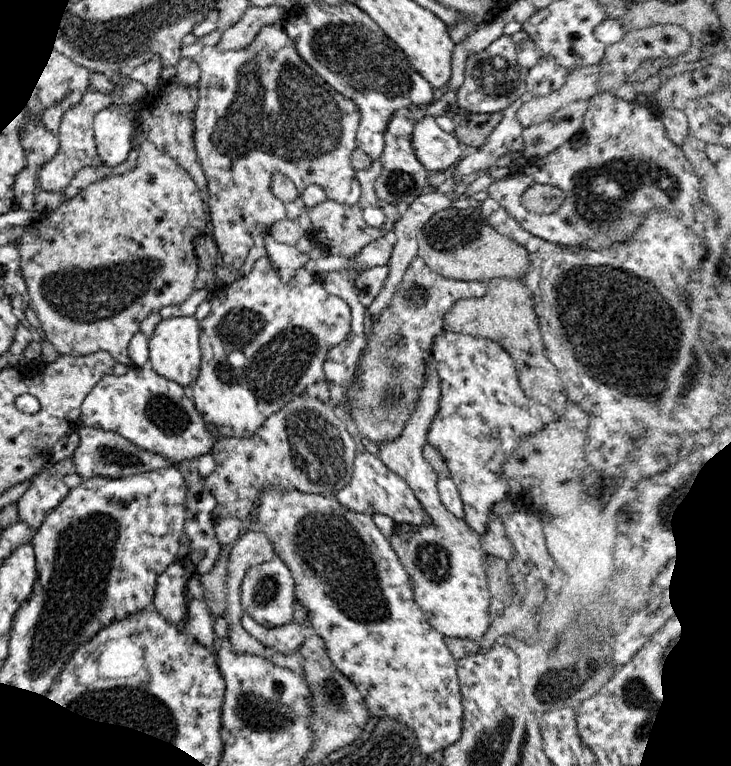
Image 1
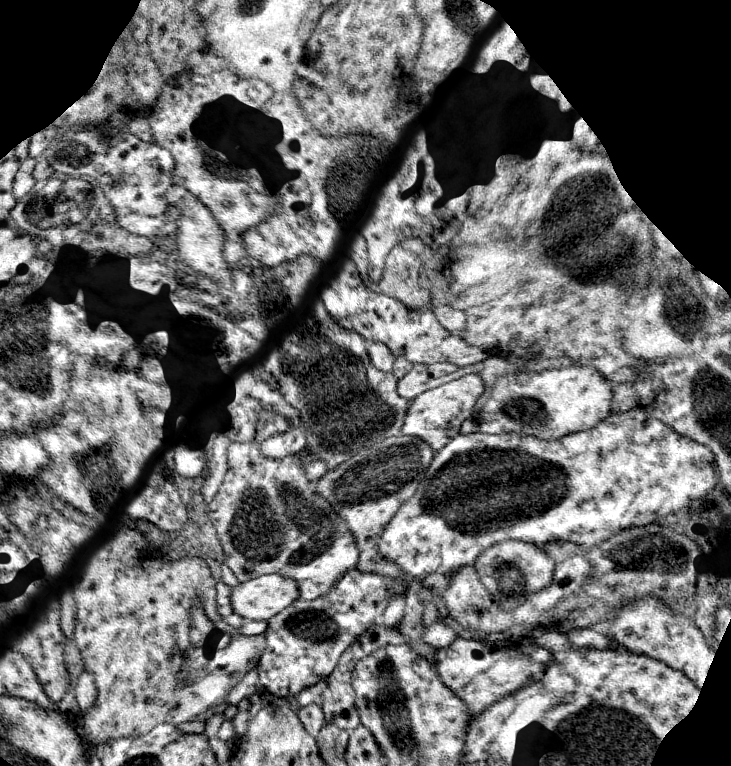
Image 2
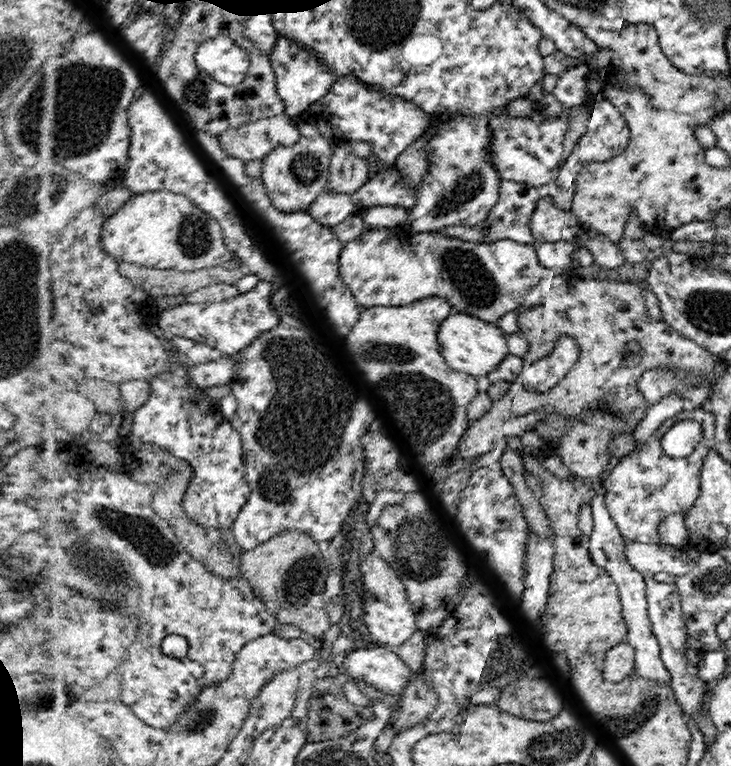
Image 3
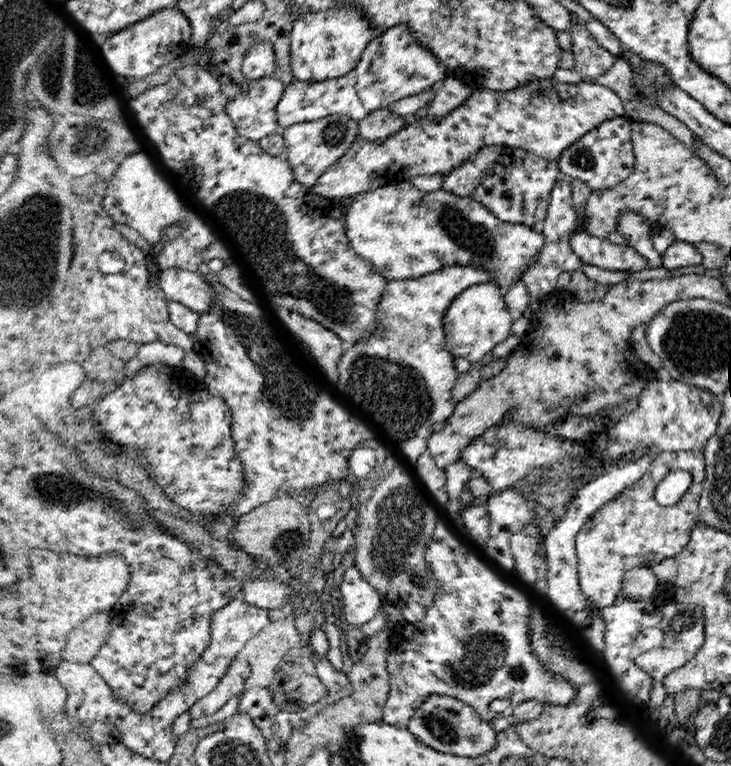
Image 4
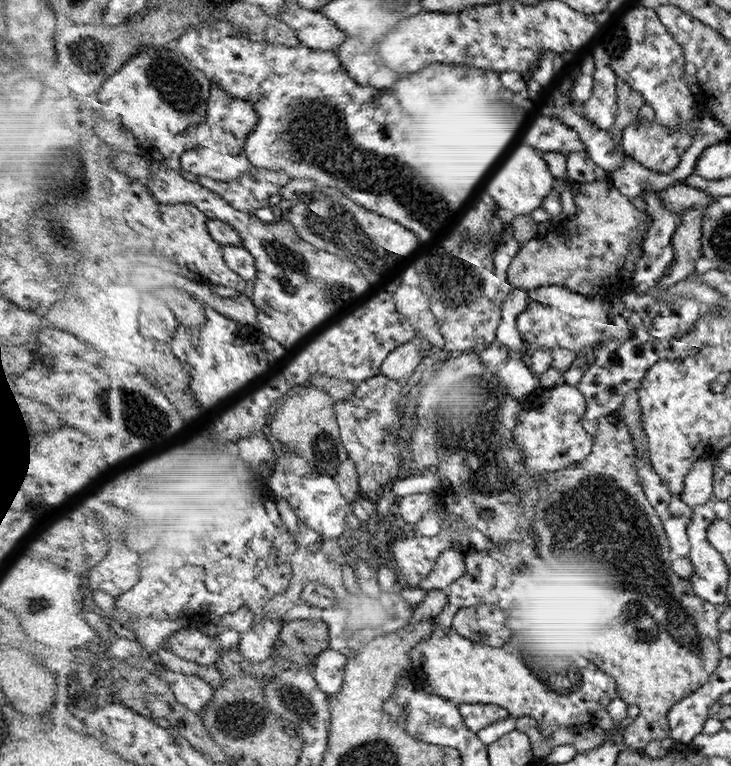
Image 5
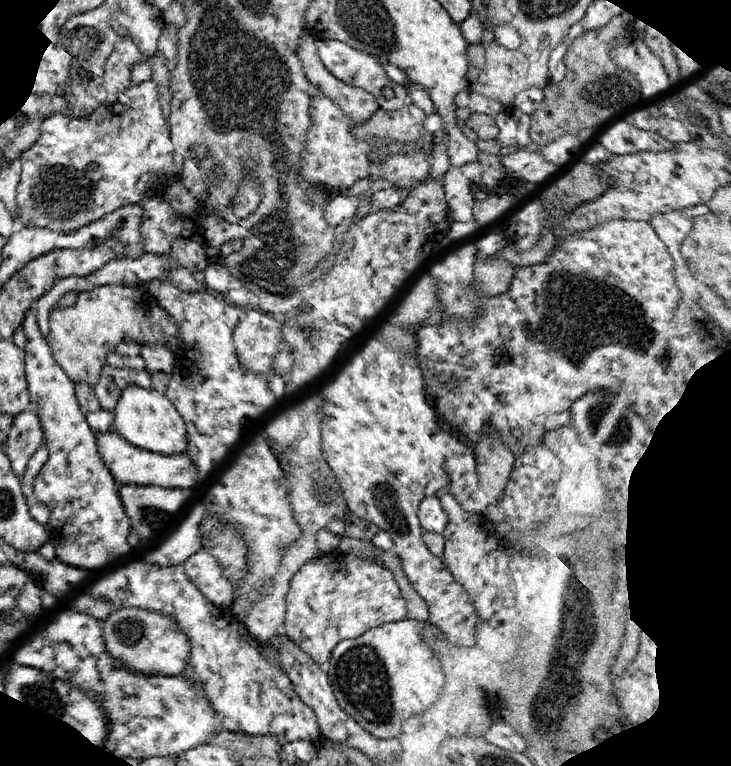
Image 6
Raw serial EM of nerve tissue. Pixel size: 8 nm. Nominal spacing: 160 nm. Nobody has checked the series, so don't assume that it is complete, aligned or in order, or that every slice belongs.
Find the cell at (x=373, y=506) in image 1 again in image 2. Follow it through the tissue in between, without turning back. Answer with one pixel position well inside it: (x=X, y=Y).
(x=432, y=417)

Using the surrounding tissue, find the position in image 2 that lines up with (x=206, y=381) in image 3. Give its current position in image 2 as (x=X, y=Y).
(x=414, y=356)

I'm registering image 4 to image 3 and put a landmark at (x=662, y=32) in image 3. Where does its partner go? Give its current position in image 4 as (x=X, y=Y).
(x=686, y=63)

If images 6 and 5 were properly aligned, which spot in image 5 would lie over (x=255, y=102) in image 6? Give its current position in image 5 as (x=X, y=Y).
(x=572, y=518)

